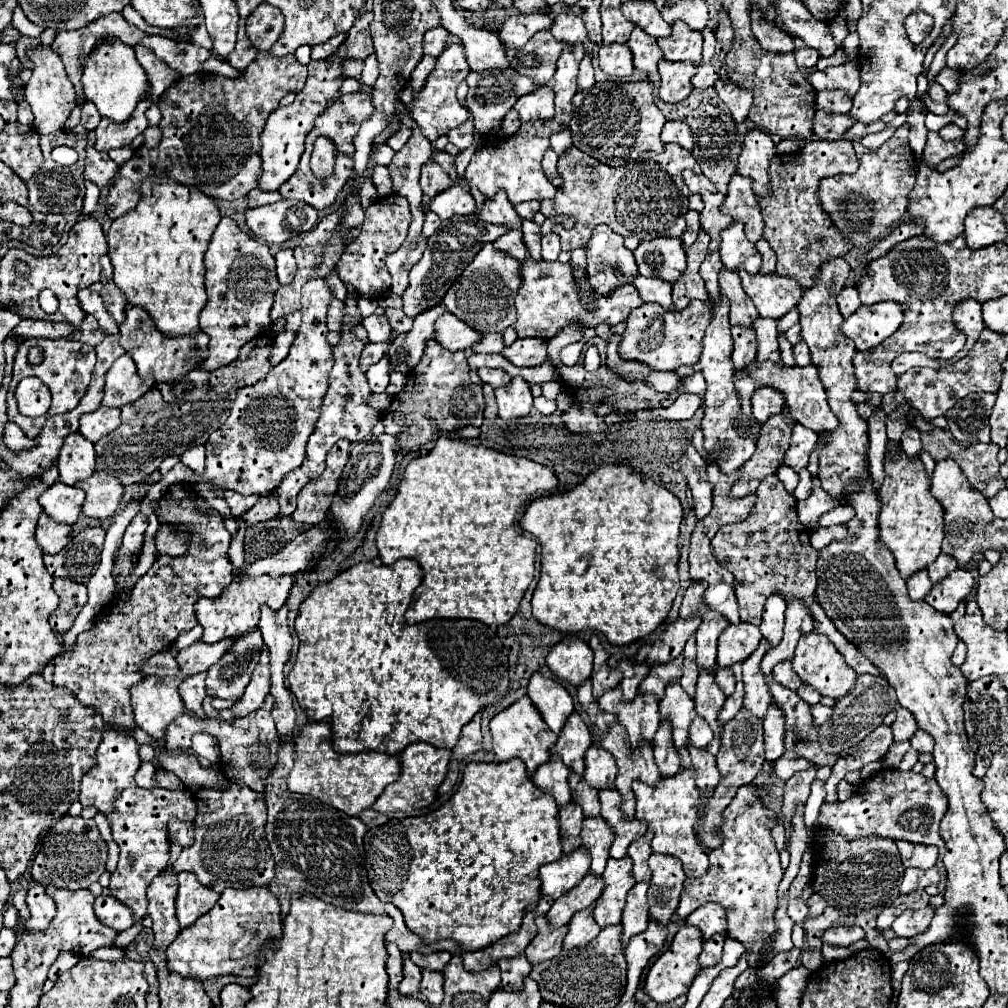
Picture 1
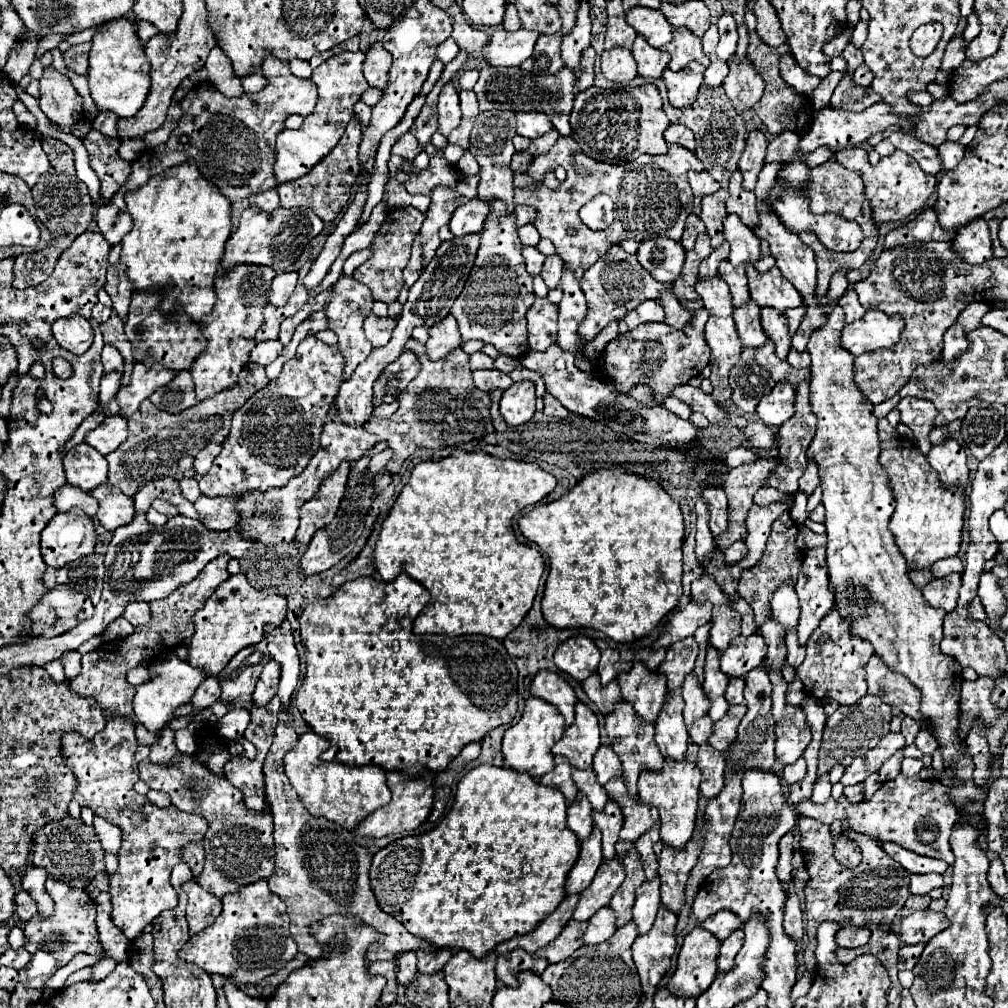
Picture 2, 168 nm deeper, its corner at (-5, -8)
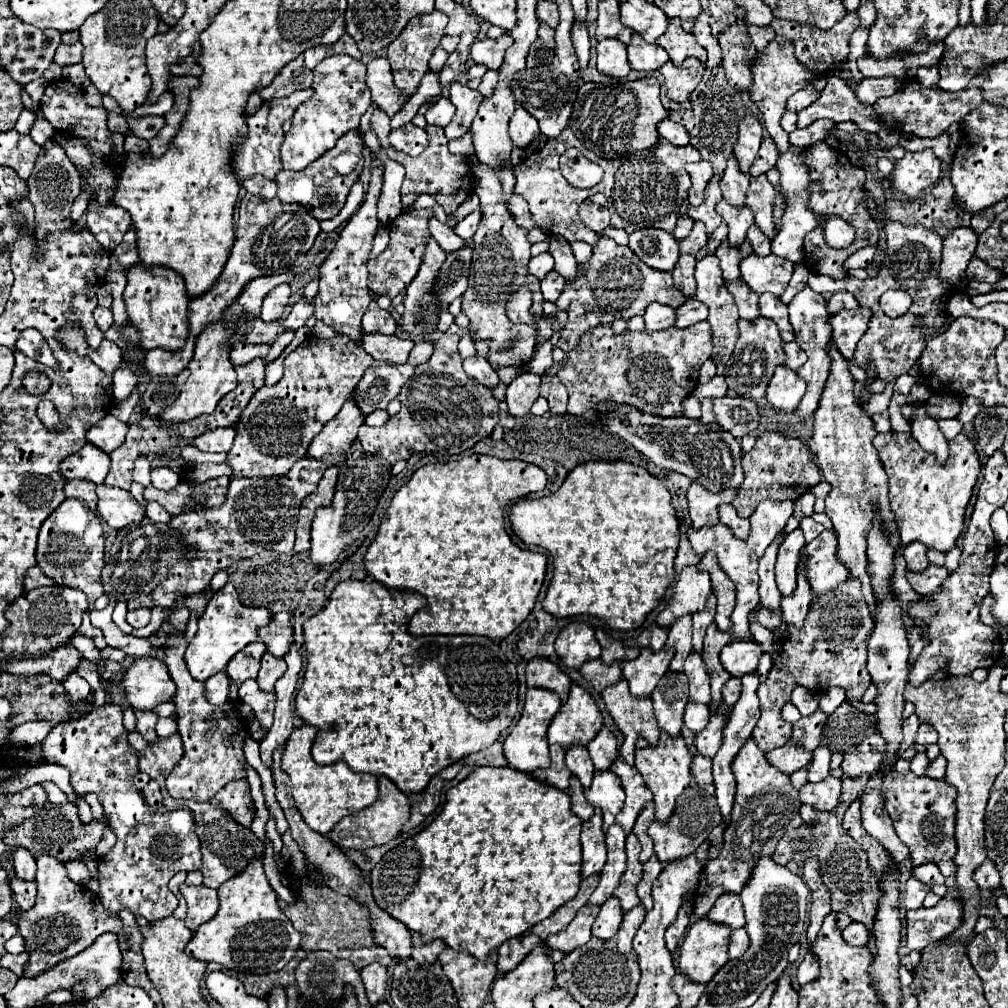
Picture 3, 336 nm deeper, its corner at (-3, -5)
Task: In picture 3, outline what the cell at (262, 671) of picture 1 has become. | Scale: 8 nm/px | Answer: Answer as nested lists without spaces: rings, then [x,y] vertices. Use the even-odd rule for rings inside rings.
[[[265,651],[263,659],[261,659],[261,671],[259,671],[259,677],[257,677],[257,683],[261,689],[265,691],[273,691],[275,687],[275,681],[279,677],[283,677],[287,665],[281,657],[273,657],[269,651]]]

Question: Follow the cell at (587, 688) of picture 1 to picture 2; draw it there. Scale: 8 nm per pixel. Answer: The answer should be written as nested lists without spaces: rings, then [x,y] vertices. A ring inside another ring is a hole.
[[[591,674],[585,682],[583,682],[583,690],[589,696],[589,700],[599,708],[599,712],[603,716],[607,716],[609,712],[615,710],[615,706],[621,702],[621,692],[617,682],[613,680],[607,686],[601,686],[599,682],[599,674]]]

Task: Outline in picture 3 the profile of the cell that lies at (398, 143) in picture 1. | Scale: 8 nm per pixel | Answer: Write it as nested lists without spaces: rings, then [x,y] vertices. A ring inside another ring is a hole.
[[[407,123],[391,131],[389,141],[397,151],[403,151],[407,155],[419,155],[427,147],[427,133],[425,129],[419,129],[413,123]]]

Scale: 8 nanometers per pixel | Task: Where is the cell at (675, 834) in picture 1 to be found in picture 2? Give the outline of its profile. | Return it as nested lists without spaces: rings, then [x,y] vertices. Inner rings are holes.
[[[665,760],[661,772],[649,772],[643,770],[637,782],[639,800],[647,806],[653,806],[659,810],[661,818],[661,842],[671,848],[685,848],[687,842],[693,836],[695,822],[697,822],[697,802],[699,802],[699,782],[701,782],[701,770],[695,764],[689,764],[687,760],[675,762]]]

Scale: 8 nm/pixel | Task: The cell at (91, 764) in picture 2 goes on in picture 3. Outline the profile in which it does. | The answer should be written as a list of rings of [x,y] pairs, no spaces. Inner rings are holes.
[[[107,703],[83,719],[55,725],[41,743],[41,751],[47,763],[57,763],[71,771],[71,785],[79,797],[83,797],[85,793],[95,793],[99,797],[99,803],[105,809],[107,823],[117,835],[113,849],[99,859],[99,867],[97,867],[99,871],[97,879],[101,885],[99,899],[105,905],[105,909],[109,913],[119,913],[123,909],[129,909],[135,915],[143,915],[149,921],[157,921],[169,917],[177,909],[177,897],[167,887],[169,879],[179,871],[201,869],[201,849],[199,849],[199,839],[195,835],[193,815],[189,811],[185,809],[155,811],[143,801],[141,791],[134,787],[133,777],[138,773],[139,761],[135,749],[127,743],[127,731],[121,721],[123,721],[121,707]]]

